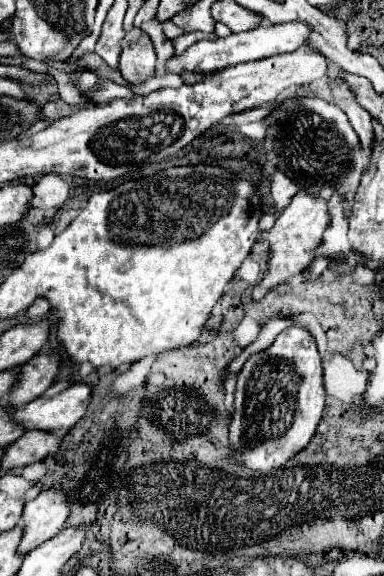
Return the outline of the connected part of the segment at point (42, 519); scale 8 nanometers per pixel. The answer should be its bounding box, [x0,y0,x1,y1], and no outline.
[18,489,68,555]

